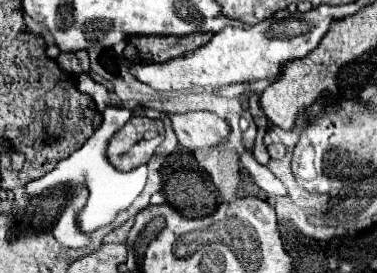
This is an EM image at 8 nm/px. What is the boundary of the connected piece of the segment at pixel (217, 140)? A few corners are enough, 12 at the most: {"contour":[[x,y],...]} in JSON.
{"contour":[[211,112],[175,114],[179,144],[189,150],[219,146],[229,124]]}

